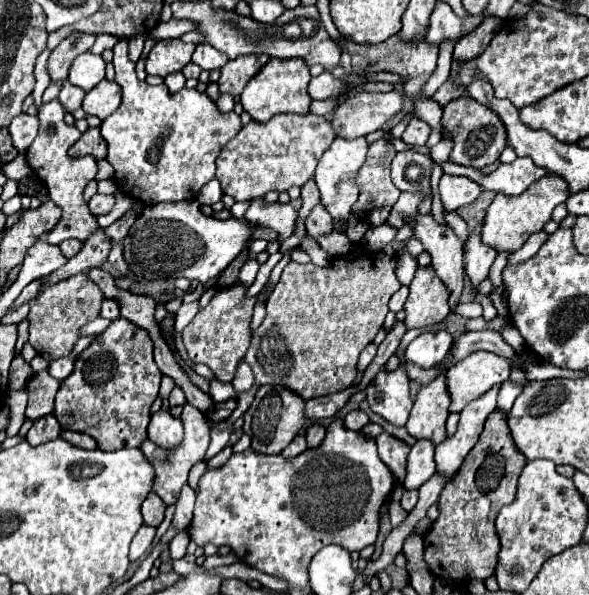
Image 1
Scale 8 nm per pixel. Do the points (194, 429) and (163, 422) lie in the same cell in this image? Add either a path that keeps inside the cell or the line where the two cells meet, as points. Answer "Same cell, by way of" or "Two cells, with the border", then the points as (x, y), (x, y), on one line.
Two cells, with the border (148, 439), (164, 451), (175, 451), (175, 448), (182, 444), (184, 438), (184, 426), (180, 418)

